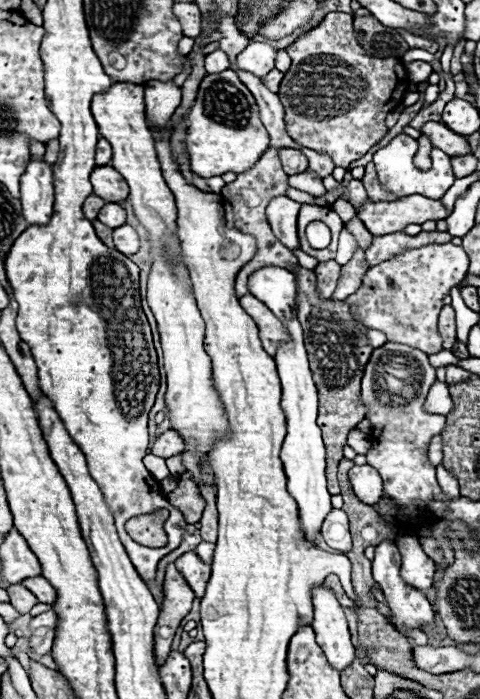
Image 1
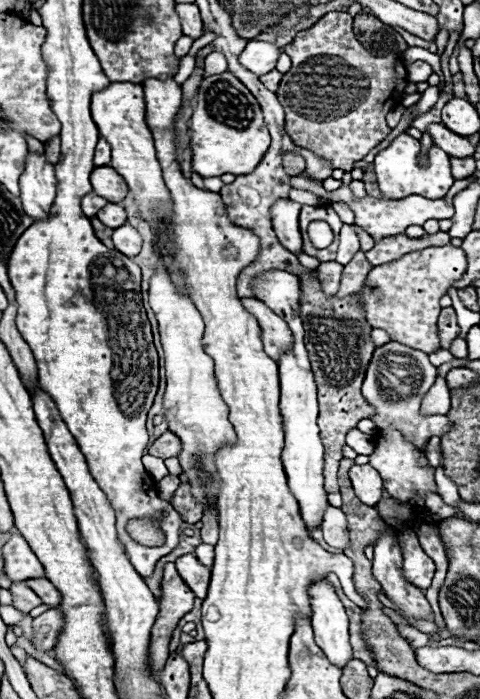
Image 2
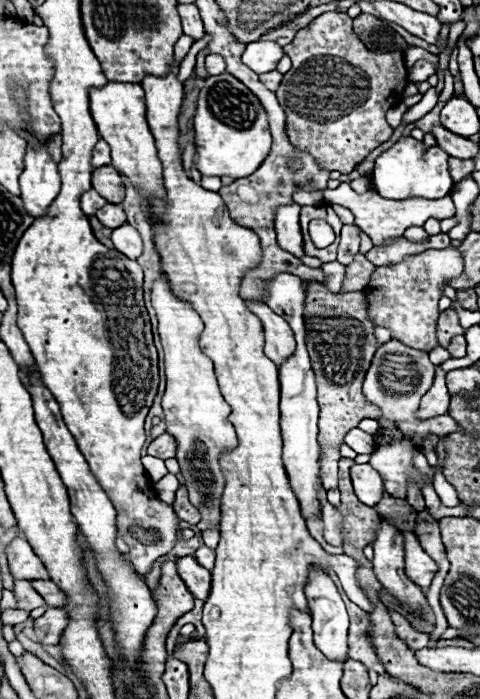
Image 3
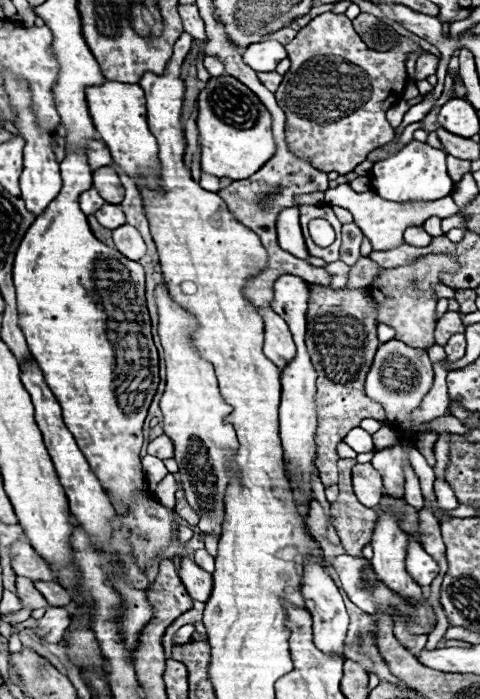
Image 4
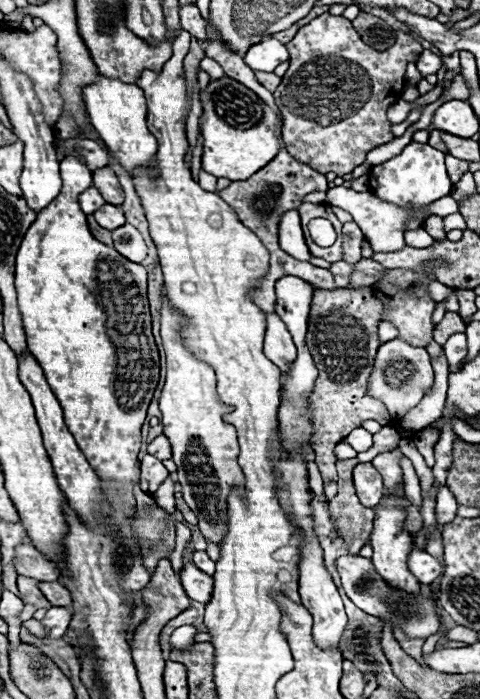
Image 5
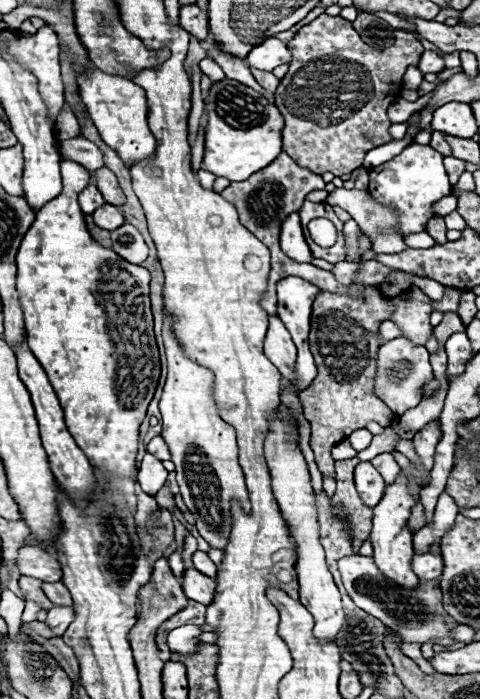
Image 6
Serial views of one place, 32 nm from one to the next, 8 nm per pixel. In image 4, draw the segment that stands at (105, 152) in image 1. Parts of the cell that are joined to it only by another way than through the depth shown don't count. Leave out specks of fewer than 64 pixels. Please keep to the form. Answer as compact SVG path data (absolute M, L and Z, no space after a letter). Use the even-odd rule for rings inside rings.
M98 140L98 142L92 142L92 144L90 144L90 150L88 150L88 162L90 162L92 170L112 164L110 150L108 150L108 146L106 146L102 140Z

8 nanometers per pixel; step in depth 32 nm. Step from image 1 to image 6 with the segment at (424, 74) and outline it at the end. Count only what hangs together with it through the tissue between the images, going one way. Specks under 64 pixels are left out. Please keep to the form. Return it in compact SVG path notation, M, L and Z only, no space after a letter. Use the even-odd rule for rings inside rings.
M424 50L418 68L420 68L422 74L428 74L428 72L440 72L440 70L444 70L444 58L442 58L440 54L432 52L432 50Z

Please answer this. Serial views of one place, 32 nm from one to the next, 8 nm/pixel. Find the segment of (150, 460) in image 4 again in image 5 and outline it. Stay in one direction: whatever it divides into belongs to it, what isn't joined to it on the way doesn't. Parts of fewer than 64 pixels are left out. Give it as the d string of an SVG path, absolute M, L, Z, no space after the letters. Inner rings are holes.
M146 454L142 458L142 474L140 474L140 488L148 494L154 494L158 490L158 486L164 482L164 478L170 472L164 468L162 460L158 460L156 456Z

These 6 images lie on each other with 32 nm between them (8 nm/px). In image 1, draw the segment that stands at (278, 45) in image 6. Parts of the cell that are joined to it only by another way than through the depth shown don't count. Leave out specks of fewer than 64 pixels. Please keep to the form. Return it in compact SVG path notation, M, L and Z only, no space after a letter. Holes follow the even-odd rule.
M252 40L236 58L236 66L240 70L246 70L258 78L266 76L274 68L276 50L266 42Z

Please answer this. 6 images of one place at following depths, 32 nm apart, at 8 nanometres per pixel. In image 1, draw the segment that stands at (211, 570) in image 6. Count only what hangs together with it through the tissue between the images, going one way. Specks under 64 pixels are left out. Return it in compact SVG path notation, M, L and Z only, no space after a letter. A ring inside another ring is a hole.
M202 540L202 542L198 544L198 548L196 548L196 554L198 554L206 564L210 564L210 562L212 562L214 548L216 548L216 546L214 546L212 542L204 542L204 540Z

